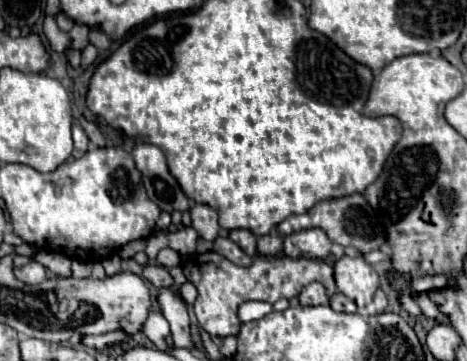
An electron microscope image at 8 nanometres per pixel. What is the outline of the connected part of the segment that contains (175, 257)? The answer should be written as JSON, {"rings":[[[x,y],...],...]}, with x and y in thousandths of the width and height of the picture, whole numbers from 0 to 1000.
{"rings":[[[347,687],[343,704],[338,704],[338,731],[355,737],[355,742],[385,737],[385,720],[390,720],[390,709],[377,693],[368,693],[368,687]]]}

